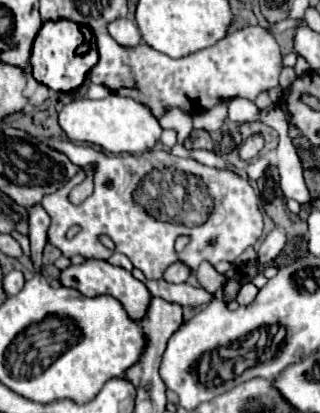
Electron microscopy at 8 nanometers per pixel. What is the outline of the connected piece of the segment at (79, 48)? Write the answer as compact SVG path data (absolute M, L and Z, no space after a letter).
M56 20L56 22L44 22L44 26L40 28L34 40L30 64L32 64L32 74L40 84L58 92L72 92L82 86L88 72L94 68L96 60L98 60L96 40L90 38L86 42L86 36L76 22Z

